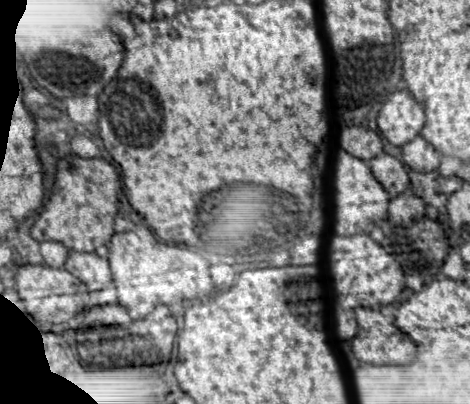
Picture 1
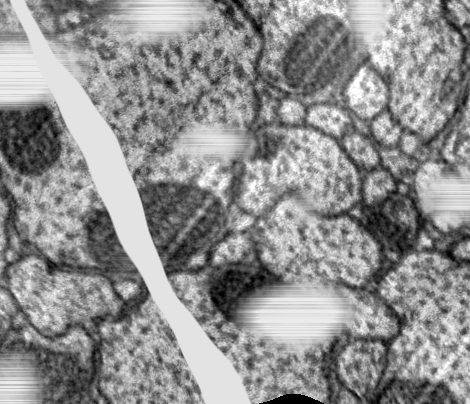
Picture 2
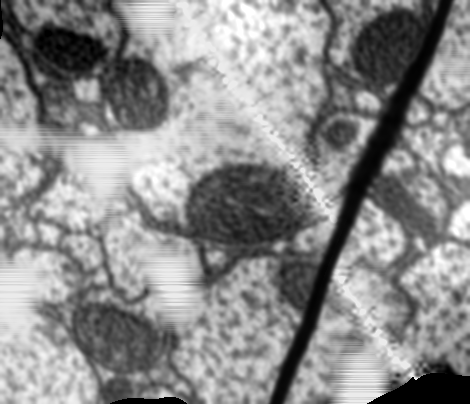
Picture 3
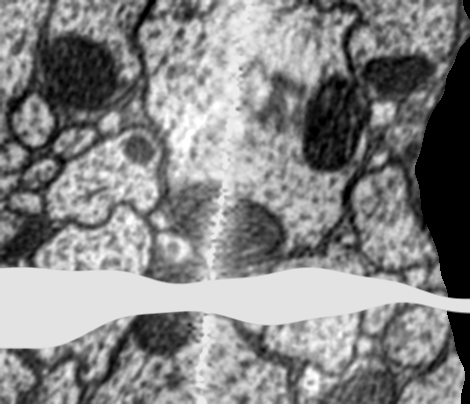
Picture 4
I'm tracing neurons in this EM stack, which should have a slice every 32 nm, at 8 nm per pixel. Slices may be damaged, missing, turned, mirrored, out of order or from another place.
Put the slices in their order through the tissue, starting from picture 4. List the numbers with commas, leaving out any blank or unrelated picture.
4, 3, 1, 2

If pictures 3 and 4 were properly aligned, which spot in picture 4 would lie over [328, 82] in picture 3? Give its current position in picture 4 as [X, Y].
[145, 98]

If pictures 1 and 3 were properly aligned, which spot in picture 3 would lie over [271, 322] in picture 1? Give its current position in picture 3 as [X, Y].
[267, 309]

